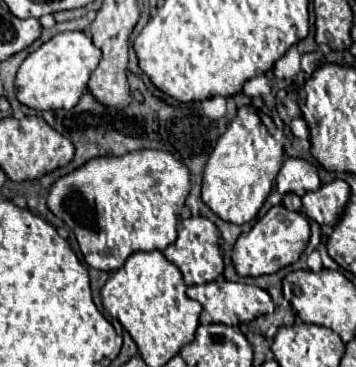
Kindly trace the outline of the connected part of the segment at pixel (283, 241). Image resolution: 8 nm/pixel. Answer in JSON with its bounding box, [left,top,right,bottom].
[233,205,309,277]

